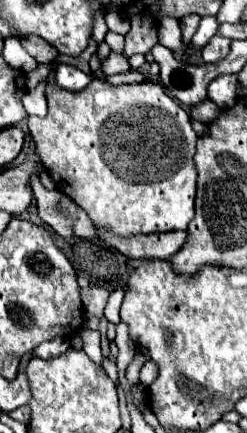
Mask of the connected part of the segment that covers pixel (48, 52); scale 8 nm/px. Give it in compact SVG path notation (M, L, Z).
M34 35L26 37L22 39L22 45L38 63L50 63L58 55L58 51L52 45L48 45L42 37L34 37Z

